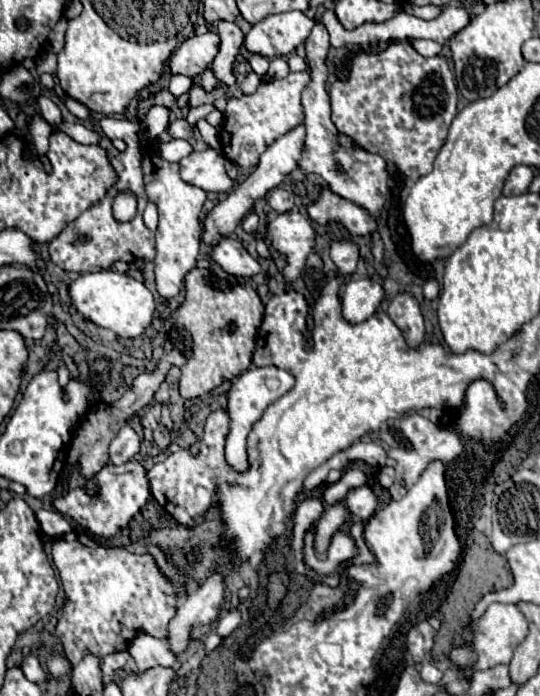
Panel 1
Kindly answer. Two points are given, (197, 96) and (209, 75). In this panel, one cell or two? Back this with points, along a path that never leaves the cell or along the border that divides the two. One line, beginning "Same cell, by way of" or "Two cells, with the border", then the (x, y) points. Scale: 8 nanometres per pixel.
Two cells, with the border (197, 80), (201, 83), (201, 86), (203, 86), (203, 88), (208, 93), (212, 92), (214, 89), (218, 88), (219, 85), (221, 85)

